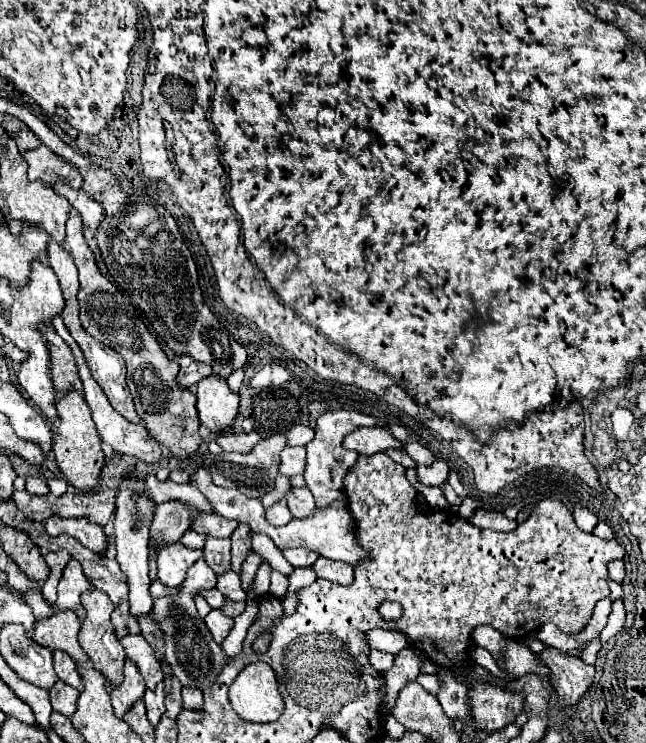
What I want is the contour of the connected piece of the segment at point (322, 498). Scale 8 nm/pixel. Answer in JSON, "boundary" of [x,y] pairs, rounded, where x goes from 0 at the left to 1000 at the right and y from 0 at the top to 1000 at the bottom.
{"boundary":[[[515,552],[515,555],[503,555],[500,560],[494,560],[491,573],[488,573],[488,590],[485,590],[485,595],[475,598],[475,630],[469,635],[472,651],[481,659],[491,681],[503,681],[503,678],[534,670],[531,668],[531,641],[550,624],[553,611],[550,611],[550,606],[531,603],[531,590],[546,576],[580,573],[580,571],[584,571],[580,563],[556,555],[556,573],[546,573],[546,552]]]}

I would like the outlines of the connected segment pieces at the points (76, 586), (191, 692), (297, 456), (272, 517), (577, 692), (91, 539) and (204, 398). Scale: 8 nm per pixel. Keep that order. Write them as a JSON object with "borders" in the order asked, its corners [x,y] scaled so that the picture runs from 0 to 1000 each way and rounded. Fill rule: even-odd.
{"borders":[[[[107,754],[98,778],[91,783],[91,805],[85,810],[88,821],[113,821],[125,834],[132,832],[132,818],[125,813],[125,802],[141,794],[138,781],[132,778],[128,767],[116,754]]],[[[283,923],[283,950],[286,953],[311,953],[314,948],[314,934],[308,926],[293,926],[293,923]]],[[[444,600],[435,608],[432,635],[441,641],[457,641],[469,635],[469,624],[472,624],[472,600],[457,600],[457,603]]],[[[432,673],[432,676],[426,676],[420,684],[410,686],[410,700],[413,700],[420,708],[441,708],[450,697],[454,697],[454,694],[450,694],[441,673]]],[[[859,872],[837,878],[837,888],[856,904],[853,918],[862,934],[872,929],[872,937],[865,937],[865,942],[872,942],[875,950],[890,950],[921,915],[921,896],[912,896],[896,886],[884,886],[881,880]]],[[[82,694],[70,700],[73,719],[91,721],[91,719],[107,719],[119,724],[132,738],[150,743],[153,748],[163,746],[169,735],[169,721],[159,716],[159,708],[138,703],[135,697],[91,697]]],[[[320,506],[305,517],[305,555],[311,571],[327,581],[342,581],[361,571],[367,560],[370,533],[358,528],[342,506]]]]}

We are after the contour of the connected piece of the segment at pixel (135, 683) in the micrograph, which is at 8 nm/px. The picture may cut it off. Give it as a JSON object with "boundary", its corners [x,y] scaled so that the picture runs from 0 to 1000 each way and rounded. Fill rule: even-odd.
{"boundary":[[[193,891],[190,910],[193,910],[190,921],[184,926],[172,926],[172,931],[169,931],[181,966],[190,966],[197,961],[197,956],[203,953],[203,948],[209,948],[212,942],[218,942],[221,931],[224,931],[221,913],[215,910],[215,904],[209,904],[206,894]]]}

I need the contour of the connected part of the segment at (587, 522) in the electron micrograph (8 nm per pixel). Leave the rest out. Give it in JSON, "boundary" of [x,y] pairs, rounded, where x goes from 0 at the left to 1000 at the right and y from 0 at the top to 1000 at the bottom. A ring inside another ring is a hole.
{"boundary":[[[890,681],[890,689],[887,689],[887,697],[890,697],[890,705],[896,713],[902,716],[918,716],[918,711],[924,708],[924,694],[918,689],[912,689],[909,684],[896,684]]]}

